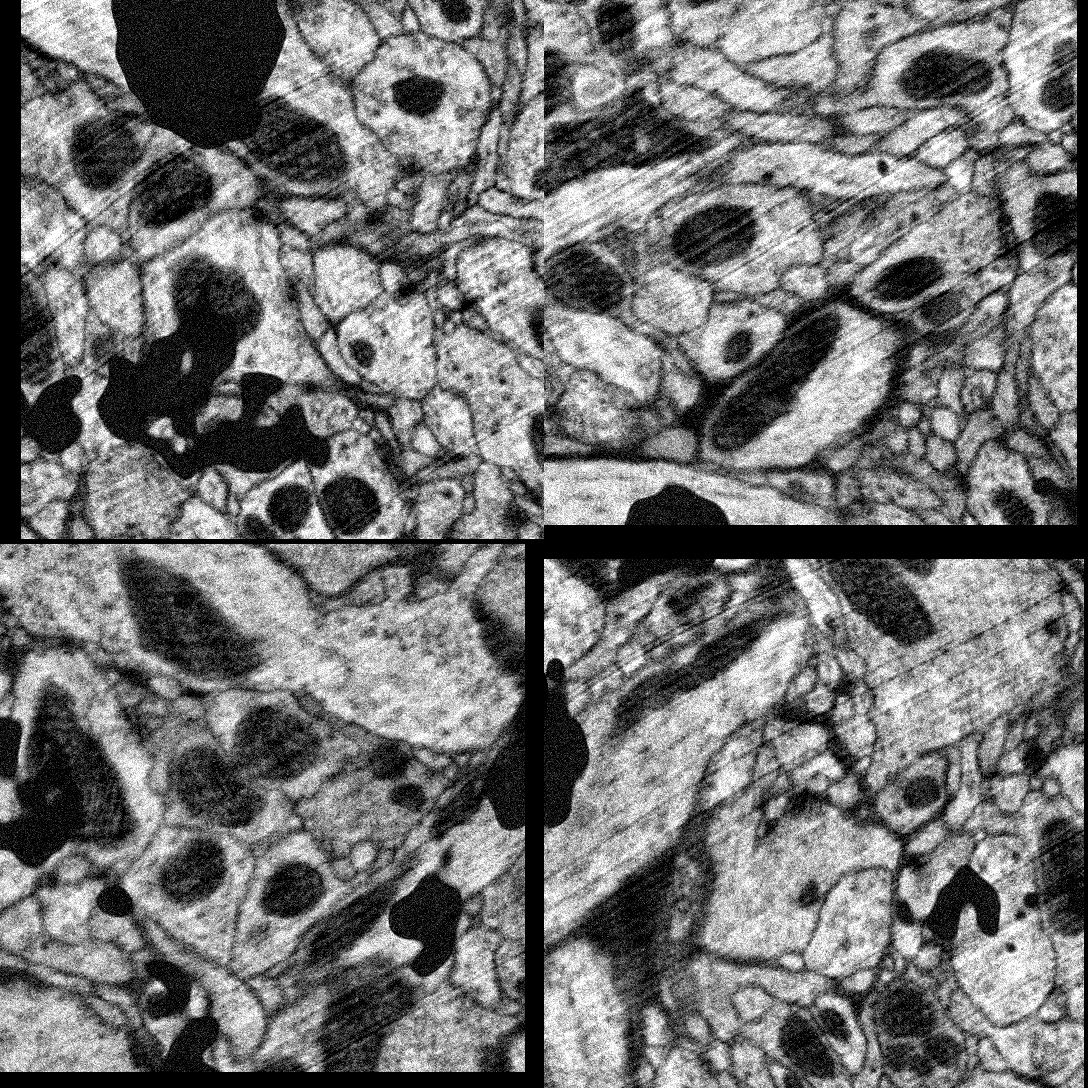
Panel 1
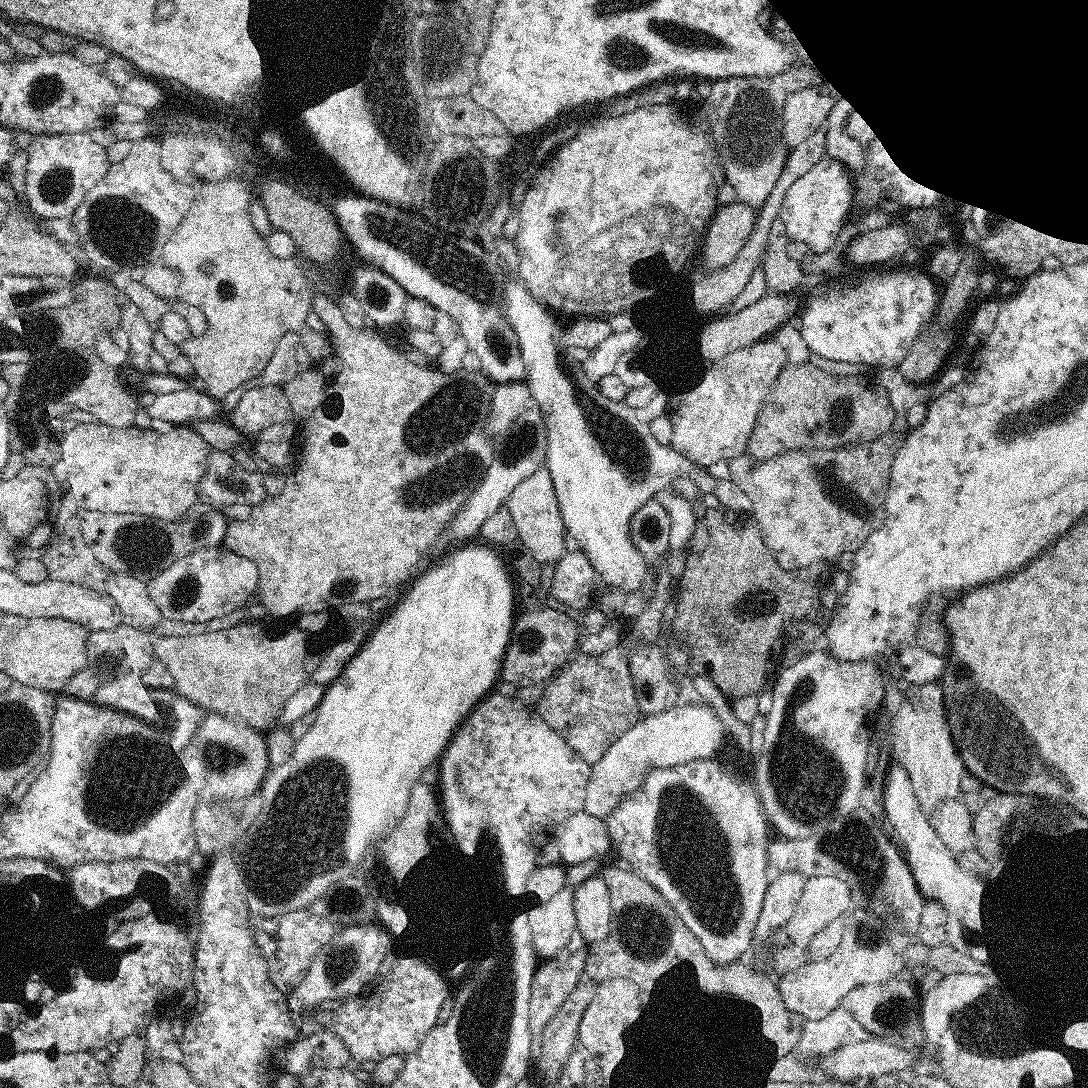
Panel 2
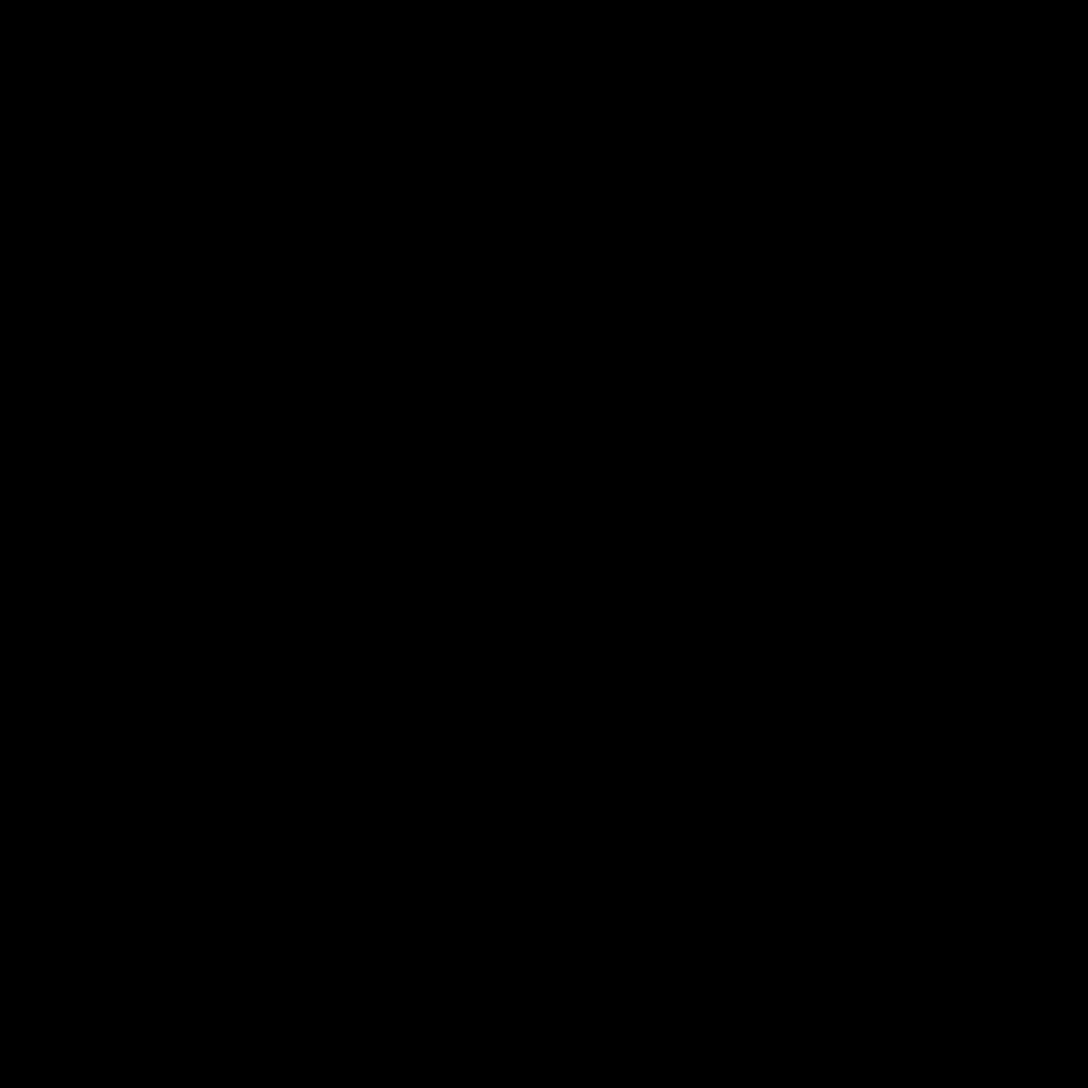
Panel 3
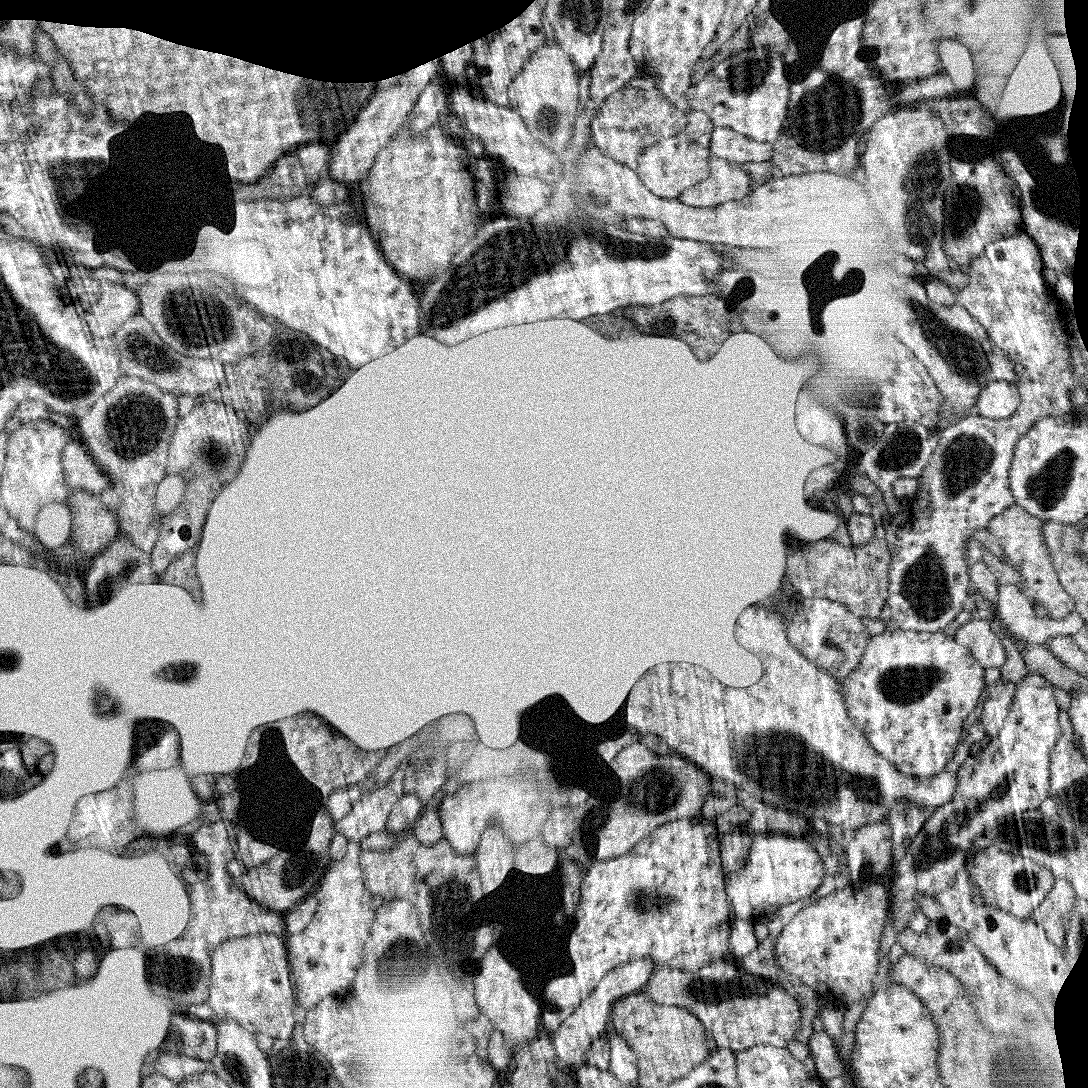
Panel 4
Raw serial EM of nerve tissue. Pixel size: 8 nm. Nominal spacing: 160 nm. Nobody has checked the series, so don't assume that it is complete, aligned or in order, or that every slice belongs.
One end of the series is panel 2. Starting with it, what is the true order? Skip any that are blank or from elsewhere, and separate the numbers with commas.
2, 1, 4

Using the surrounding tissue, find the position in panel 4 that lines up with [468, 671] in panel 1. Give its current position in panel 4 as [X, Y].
[370, 277]

